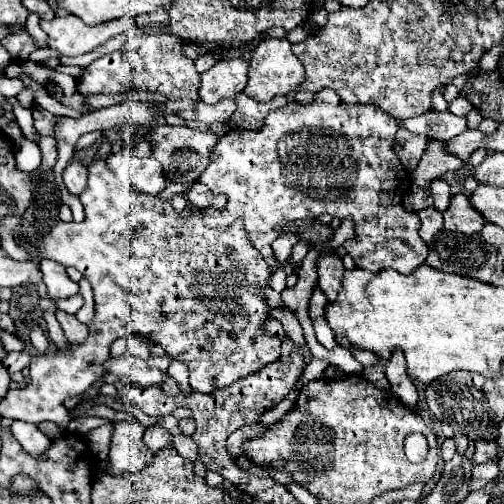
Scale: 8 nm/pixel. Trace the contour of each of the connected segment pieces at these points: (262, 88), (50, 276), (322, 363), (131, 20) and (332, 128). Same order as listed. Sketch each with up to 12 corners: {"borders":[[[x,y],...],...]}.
{"borders":[[[287,37],[259,41],[245,93],[255,101],[293,93],[303,65]],[[43,259],[41,273],[53,301],[79,293],[61,263]],[[319,360],[307,364],[301,376],[302,382],[322,378],[323,370],[330,363]],[[75,15],[41,21],[61,55],[83,55],[135,27],[135,17],[85,25]],[[333,89],[229,129],[199,177],[265,257],[355,219],[373,273],[425,263],[395,119]]]}

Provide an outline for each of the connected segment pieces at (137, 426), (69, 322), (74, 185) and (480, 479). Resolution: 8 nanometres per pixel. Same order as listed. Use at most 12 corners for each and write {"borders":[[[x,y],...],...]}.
{"borders":[[[137,419],[117,423],[107,473],[119,477],[151,463]],[[57,311],[65,337],[71,345],[85,343],[89,327],[75,315]],[[71,161],[63,173],[69,193],[87,187],[87,167]],[[495,459],[473,469],[471,491],[499,475]]]}

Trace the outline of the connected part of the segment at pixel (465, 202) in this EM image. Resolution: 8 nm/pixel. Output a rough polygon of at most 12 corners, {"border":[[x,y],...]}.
{"border":[[469,195],[451,197],[443,213],[447,231],[479,233],[485,217]]}

